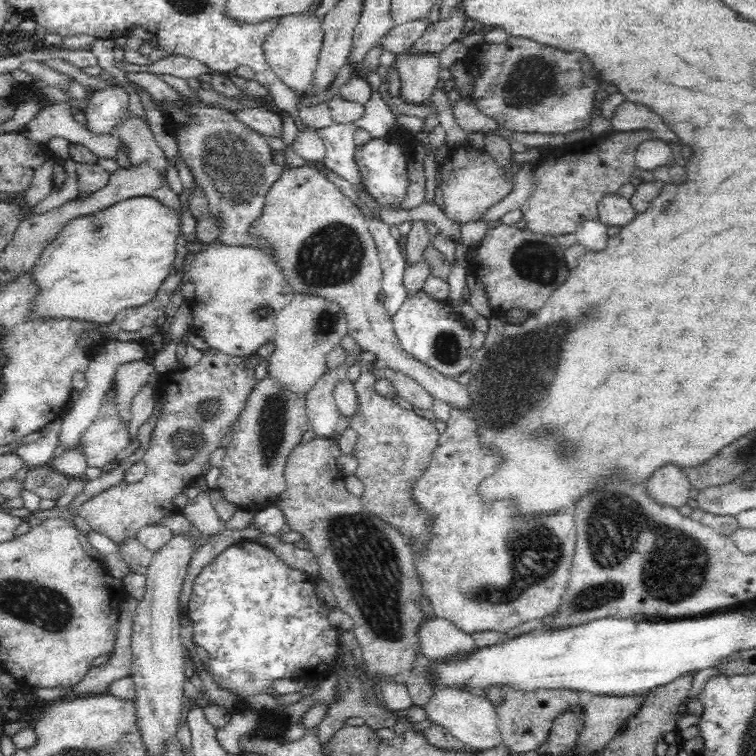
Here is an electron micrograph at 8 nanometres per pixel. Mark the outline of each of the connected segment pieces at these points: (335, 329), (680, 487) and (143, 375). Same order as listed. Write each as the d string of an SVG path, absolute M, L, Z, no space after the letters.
M294 293L292 300L276 315L275 328L276 337L272 342L276 350L267 358L270 362L268 374L284 382L292 392L308 394L316 380L328 372L326 356L348 335L344 309L320 295Z
M668 464L656 470L645 483L649 496L662 505L679 509L690 498L689 479L676 466Z
M154 358L150 360L133 361L121 365L113 379L119 385L119 413L129 425L131 419L131 404L141 387L150 382L155 373Z

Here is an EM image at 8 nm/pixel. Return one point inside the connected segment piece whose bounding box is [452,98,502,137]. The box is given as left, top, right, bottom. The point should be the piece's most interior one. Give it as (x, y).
(470, 119)

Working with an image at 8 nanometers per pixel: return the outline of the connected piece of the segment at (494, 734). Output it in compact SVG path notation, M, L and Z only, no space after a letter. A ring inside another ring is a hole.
M438 687L429 703L424 705L424 710L428 720L446 727L464 746L475 751L490 750L502 744L496 709L486 697L465 690Z

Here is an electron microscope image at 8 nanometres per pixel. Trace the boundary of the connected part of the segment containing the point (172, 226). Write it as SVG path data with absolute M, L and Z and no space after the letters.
M140 196L129 198L103 208L93 214L84 215L69 220L60 232L44 247L40 256L36 259L35 265L31 269L30 280L33 281L34 296L30 300L29 318L30 320L43 320L44 318L70 318L77 321L94 322L96 325L106 325L114 320L114 317L122 310L133 309L150 302L156 296L159 286L168 276L173 267L176 256L176 238L180 231L180 215L174 214L167 206L158 202L151 196Z

